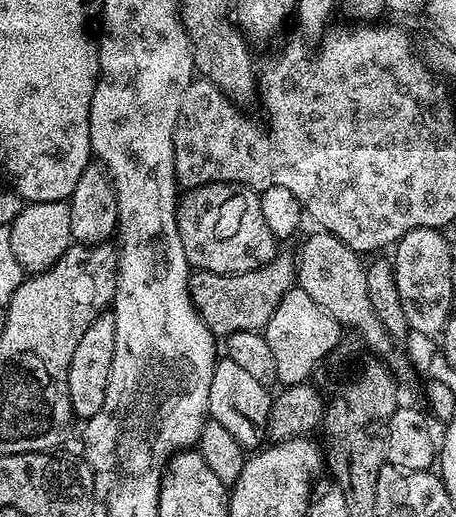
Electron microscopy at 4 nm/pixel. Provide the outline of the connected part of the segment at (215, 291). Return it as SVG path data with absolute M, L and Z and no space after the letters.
M279 253L268 265L248 273L221 275L207 271L194 271L190 277L190 299L208 329L216 337L225 337L241 331L262 331L268 325L280 297L296 285L298 268L293 254Z

